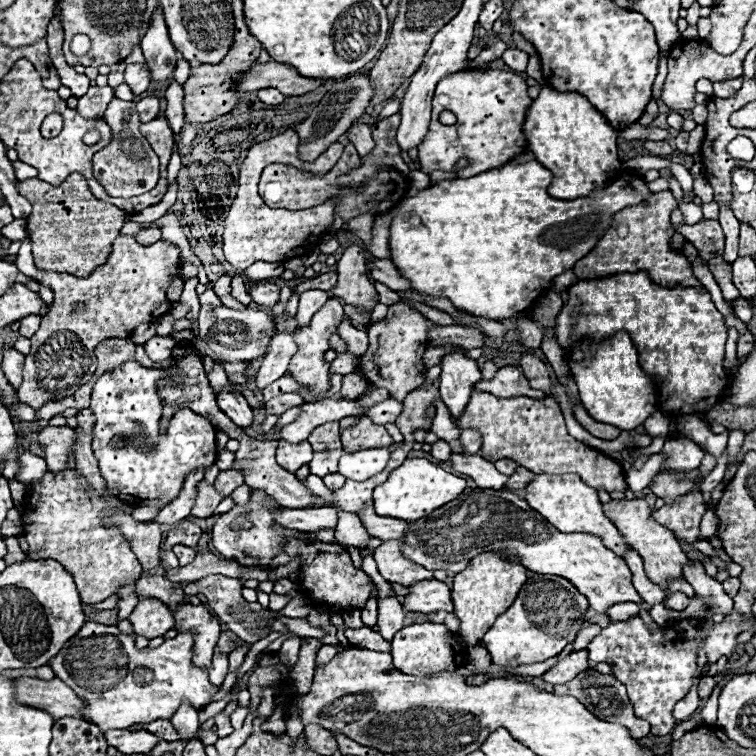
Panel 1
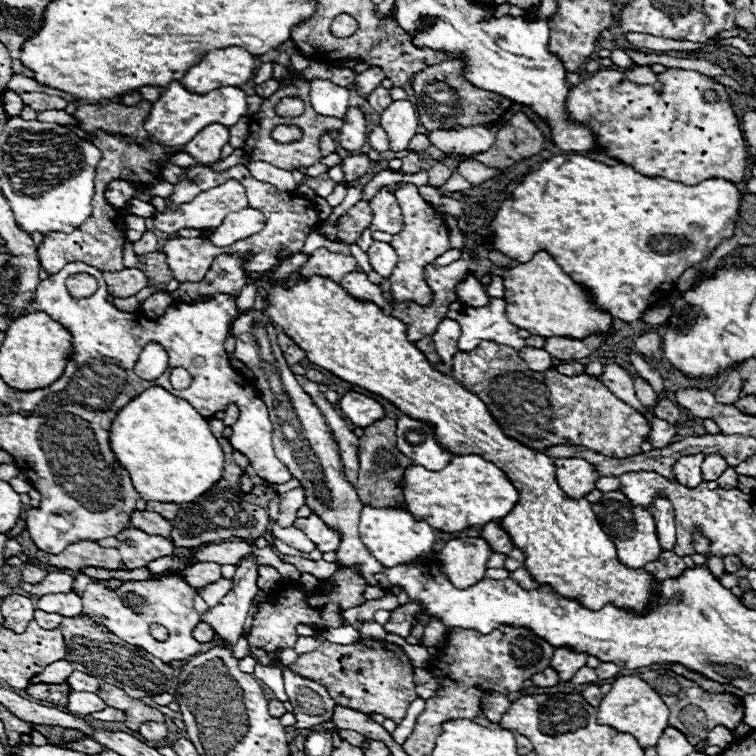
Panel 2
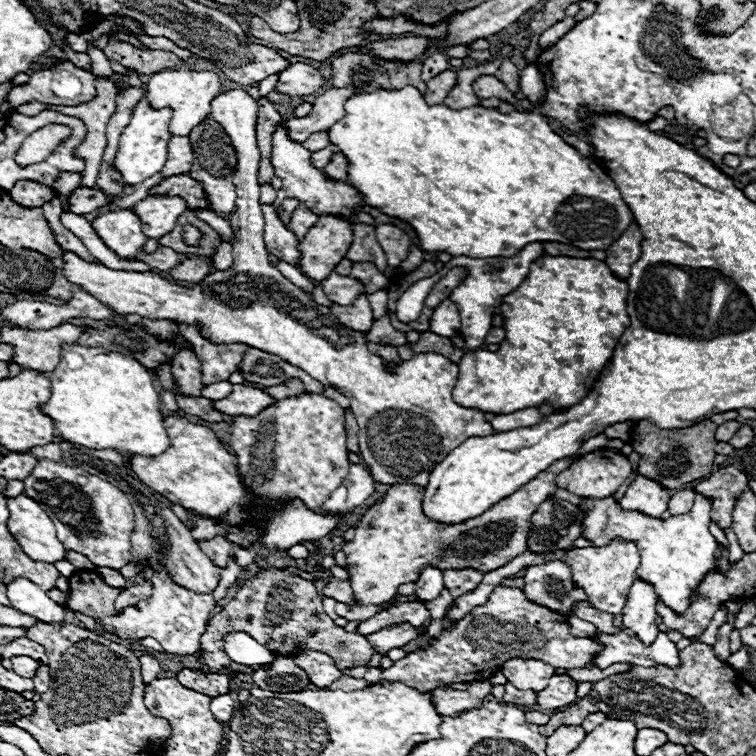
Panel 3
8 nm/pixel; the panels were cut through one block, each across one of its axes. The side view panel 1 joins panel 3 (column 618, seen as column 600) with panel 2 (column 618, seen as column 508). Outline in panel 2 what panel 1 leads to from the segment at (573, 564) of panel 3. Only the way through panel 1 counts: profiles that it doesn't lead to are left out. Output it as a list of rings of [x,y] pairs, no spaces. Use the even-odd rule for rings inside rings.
[[[604,492],[600,502],[592,504],[592,510],[602,526],[602,530],[612,538],[612,542],[616,544],[616,552],[618,552],[618,560],[628,566],[628,568],[644,568],[648,562],[654,562],[662,548],[658,544],[658,536],[656,536],[656,524],[652,518],[650,510],[632,506],[628,502],[628,498],[622,492]]]

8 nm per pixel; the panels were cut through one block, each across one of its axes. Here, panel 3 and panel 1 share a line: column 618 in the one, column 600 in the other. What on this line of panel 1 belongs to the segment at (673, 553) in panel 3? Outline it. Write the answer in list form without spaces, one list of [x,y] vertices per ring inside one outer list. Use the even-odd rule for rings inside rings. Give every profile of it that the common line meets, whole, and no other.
[[[538,474],[524,490],[524,500],[538,510],[554,528],[562,532],[584,532],[594,534],[602,538],[604,546],[614,550],[618,556],[624,556],[632,546],[628,546],[626,540],[622,540],[622,534],[618,534],[618,528],[604,516],[598,494],[594,488],[586,486],[578,474]]]

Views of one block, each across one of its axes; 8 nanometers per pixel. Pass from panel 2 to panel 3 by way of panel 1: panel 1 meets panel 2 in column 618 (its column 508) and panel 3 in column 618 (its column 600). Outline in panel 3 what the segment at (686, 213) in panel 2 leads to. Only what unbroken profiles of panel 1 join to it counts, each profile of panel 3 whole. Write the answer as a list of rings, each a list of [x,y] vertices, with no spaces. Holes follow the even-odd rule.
[[[526,66],[520,76],[520,88],[525,95],[531,95],[532,109],[530,111],[519,112],[517,110],[510,114],[502,114],[498,108],[484,108],[484,106],[472,106],[472,108],[462,108],[462,110],[452,110],[446,104],[436,104],[428,106],[424,102],[424,96],[420,90],[414,86],[404,86],[402,90],[374,90],[370,94],[354,94],[346,100],[344,104],[344,118],[340,118],[336,124],[328,128],[328,138],[330,144],[342,152],[348,160],[348,184],[356,186],[360,194],[364,196],[364,202],[372,208],[382,210],[382,214],[398,218],[402,222],[408,222],[414,232],[418,234],[418,240],[422,242],[422,250],[428,252],[450,252],[452,256],[470,256],[470,258],[492,258],[492,256],[502,256],[502,254],[516,254],[530,242],[562,242],[562,244],[572,244],[582,250],[606,250],[620,234],[628,228],[632,222],[632,212],[628,204],[622,200],[620,190],[612,182],[612,178],[606,174],[602,166],[598,166],[598,160],[590,160],[582,156],[578,150],[568,146],[556,132],[552,132],[550,124],[546,118],[540,114],[539,105],[546,98],[546,85],[542,84],[540,72],[536,66]],[[574,198],[578,198],[578,206],[572,208]],[[546,220],[546,226],[542,228],[538,222]]]

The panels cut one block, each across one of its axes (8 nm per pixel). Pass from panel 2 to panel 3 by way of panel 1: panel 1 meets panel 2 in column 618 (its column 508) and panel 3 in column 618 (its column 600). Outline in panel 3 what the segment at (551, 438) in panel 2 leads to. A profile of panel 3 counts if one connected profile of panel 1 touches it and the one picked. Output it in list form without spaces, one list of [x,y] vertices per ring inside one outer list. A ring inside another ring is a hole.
[[[600,448],[572,462],[572,466],[556,478],[560,488],[588,498],[608,498],[630,476],[628,458],[616,450]]]

